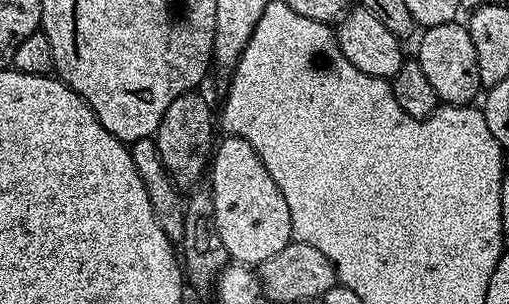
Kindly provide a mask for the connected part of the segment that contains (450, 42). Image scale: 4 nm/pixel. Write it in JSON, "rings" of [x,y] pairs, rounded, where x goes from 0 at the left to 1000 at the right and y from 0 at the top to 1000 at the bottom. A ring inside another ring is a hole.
{"rings":[[[884,69],[872,82],[833,92],[829,109],[821,125],[825,135],[819,197],[827,234],[835,234],[835,260],[843,260],[843,286],[851,286],[851,299],[872,349],[923,349],[931,336],[925,329],[933,316],[935,322],[943,316],[945,283],[937,247],[937,168],[929,155],[929,128],[916,79]]]}

